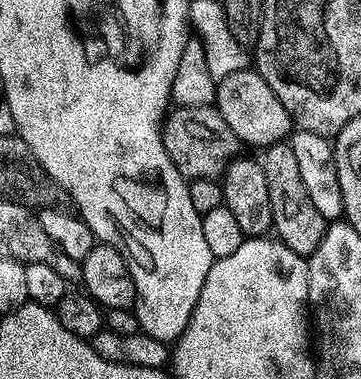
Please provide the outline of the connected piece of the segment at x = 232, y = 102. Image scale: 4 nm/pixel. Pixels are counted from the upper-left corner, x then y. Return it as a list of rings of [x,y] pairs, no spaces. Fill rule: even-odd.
[[[246,69],[231,73],[231,77],[223,77],[217,85],[217,112],[227,121],[231,133],[241,140],[242,144],[258,149],[264,149],[273,143],[283,143],[288,140],[295,124],[287,113],[283,101],[275,97],[275,89],[263,81],[256,69]]]

